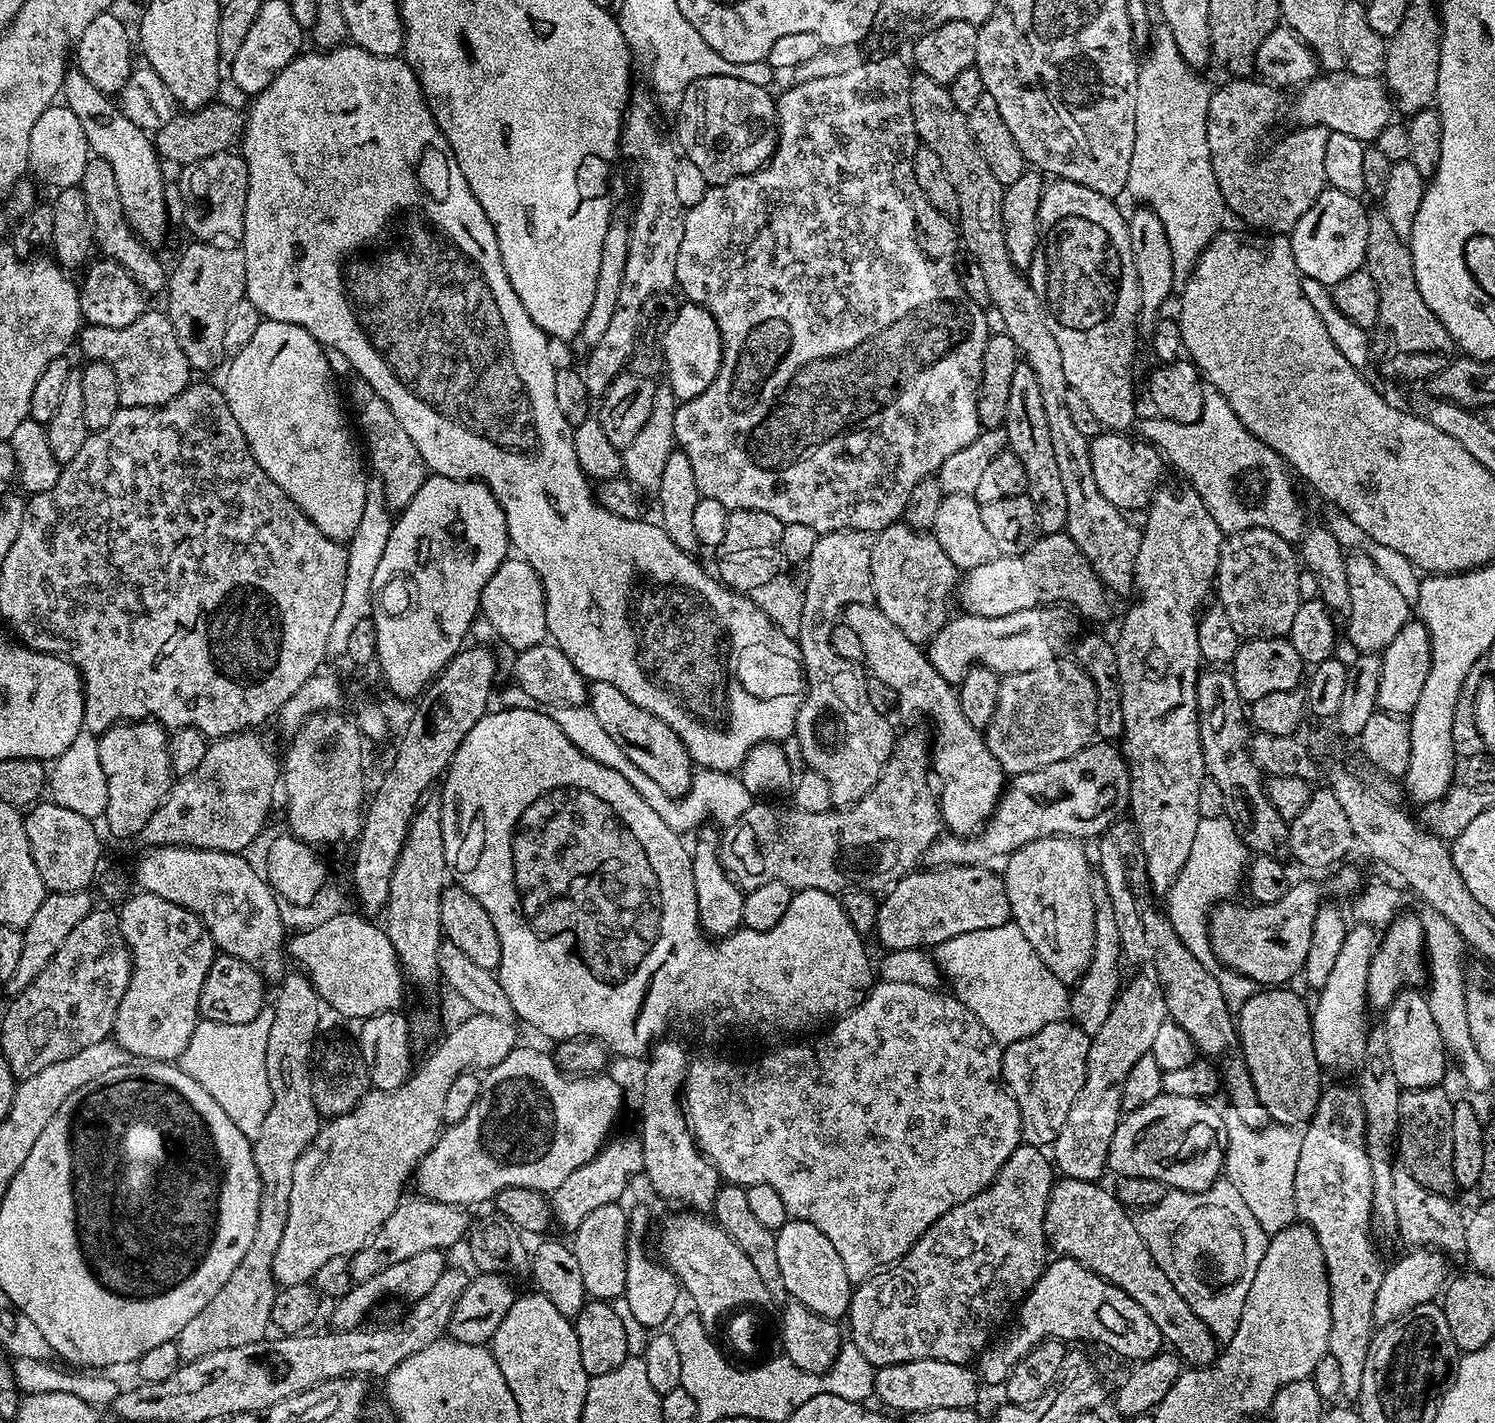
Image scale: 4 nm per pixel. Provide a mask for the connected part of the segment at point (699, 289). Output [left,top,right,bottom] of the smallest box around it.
[674,56,990,534]

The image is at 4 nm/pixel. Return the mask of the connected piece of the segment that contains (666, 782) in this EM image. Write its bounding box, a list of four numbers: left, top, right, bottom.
[590,681,694,798]

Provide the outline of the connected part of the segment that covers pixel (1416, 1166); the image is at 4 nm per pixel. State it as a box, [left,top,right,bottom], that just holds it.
[1398,1086,1457,1194]

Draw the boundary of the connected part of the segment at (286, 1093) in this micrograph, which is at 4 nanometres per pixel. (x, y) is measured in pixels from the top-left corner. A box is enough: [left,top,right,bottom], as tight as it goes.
[175,971,322,1361]

